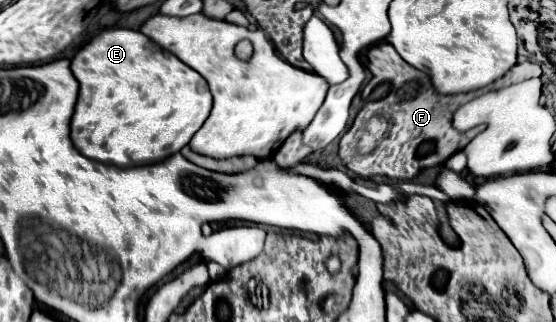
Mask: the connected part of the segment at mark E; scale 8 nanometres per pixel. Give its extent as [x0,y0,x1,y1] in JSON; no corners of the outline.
[72,28,212,166]

